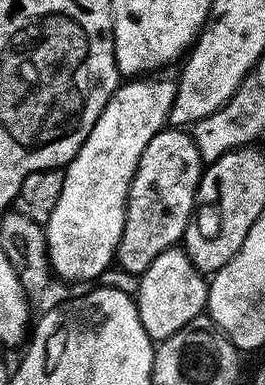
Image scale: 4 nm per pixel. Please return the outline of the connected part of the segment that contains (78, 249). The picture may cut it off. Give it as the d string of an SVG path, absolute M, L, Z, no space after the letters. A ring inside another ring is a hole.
M133 77L122 82L116 93L107 101L99 121L91 129L87 141L75 153L69 166L64 168L62 192L51 210L50 217L43 226L45 229L45 253L54 276L66 279L69 283L85 283L88 279L97 279L115 263L119 237L123 233L125 220L125 202L129 200L129 186L133 174L137 171L139 157L147 149L147 141L155 137L165 126L175 97L176 82L161 77Z

